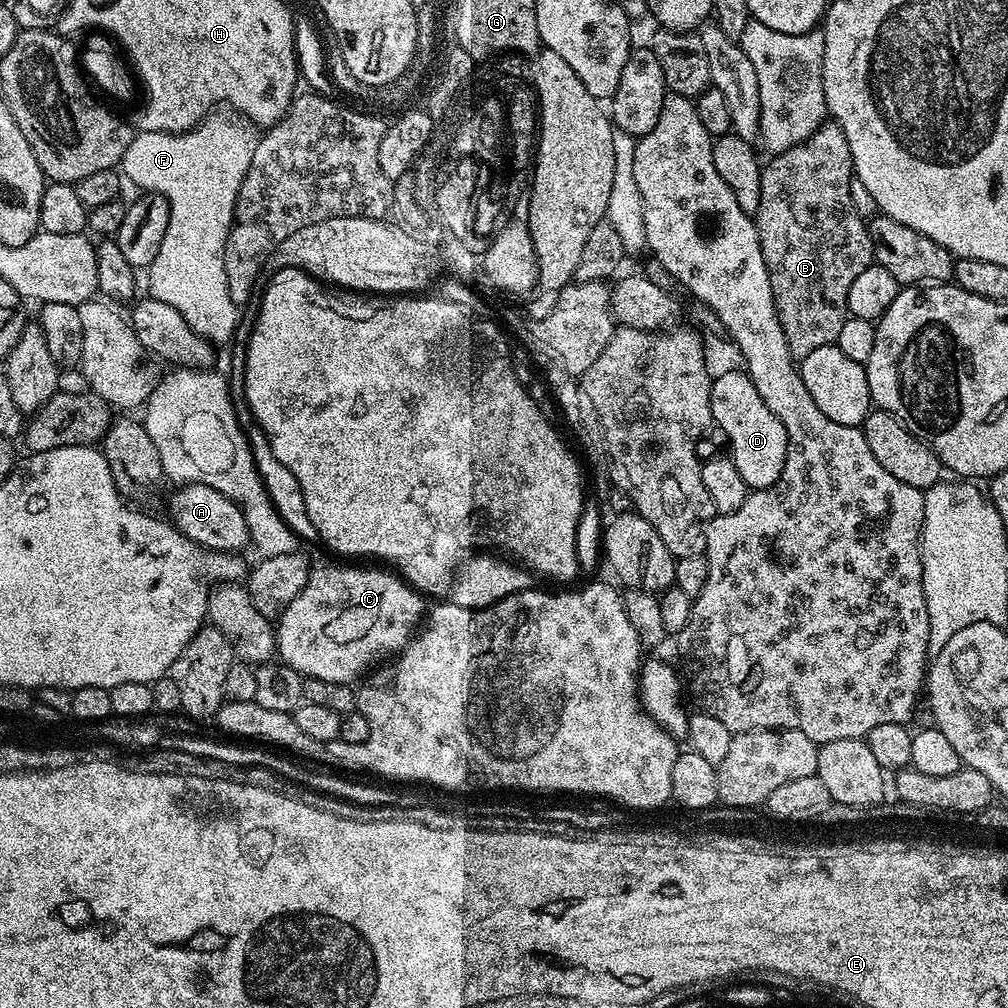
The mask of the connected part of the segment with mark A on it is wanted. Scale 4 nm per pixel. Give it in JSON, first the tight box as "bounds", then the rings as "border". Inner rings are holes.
{"bounds":[168,483,250,553],"border":[[[181,483],[168,500],[168,512],[175,528],[188,540],[193,540],[209,552],[239,553],[248,548],[250,537],[242,510],[226,494],[201,483]]]}

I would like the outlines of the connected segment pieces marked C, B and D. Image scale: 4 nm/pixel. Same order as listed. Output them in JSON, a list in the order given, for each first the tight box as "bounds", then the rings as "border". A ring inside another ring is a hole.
[{"bounds":[275,567,426,684],"border":[[[313,567],[306,586],[302,586],[302,594],[286,606],[275,625],[279,659],[305,678],[313,676],[322,678],[322,682],[352,684],[373,666],[379,665],[383,656],[399,653],[417,631],[425,615],[426,604],[424,608],[425,597],[417,589],[399,575],[388,572],[379,572],[376,568]]]},{"bounds":[754,122,872,361],"border":[[[835,122],[820,125],[810,138],[785,152],[777,152],[772,161],[760,169],[762,198],[754,213],[758,242],[762,246],[762,258],[770,278],[770,290],[776,303],[776,317],[786,334],[790,354],[795,361],[802,361],[818,346],[835,344],[842,322],[848,315],[850,285],[862,270],[872,263],[872,243],[865,217],[854,210],[854,198],[850,198],[850,186],[854,179],[850,142]]]},{"bounds":[712,371,788,489],"border":[[[747,371],[722,374],[722,378],[713,380],[712,418],[715,427],[721,428],[728,435],[730,459],[734,466],[738,466],[738,474],[742,474],[749,489],[770,487],[784,469],[788,439],[782,422],[770,414],[770,406],[766,406],[762,394],[758,394],[754,388],[754,382],[748,377]]]}]

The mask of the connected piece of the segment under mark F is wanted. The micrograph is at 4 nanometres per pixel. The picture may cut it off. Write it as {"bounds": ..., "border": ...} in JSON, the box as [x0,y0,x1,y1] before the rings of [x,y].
{"bounds":[122,110,258,346],"border":[[[213,110],[209,112],[191,132],[140,132],[139,134],[133,135],[130,146],[126,150],[122,161],[122,176],[127,183],[129,180],[130,183],[137,184],[138,187],[144,188],[140,190],[143,190],[145,193],[162,196],[168,201],[168,233],[164,236],[164,242],[160,245],[154,262],[146,269],[146,276],[148,276],[147,291],[158,302],[166,302],[166,306],[174,306],[174,310],[178,310],[178,314],[182,314],[182,318],[196,335],[203,336],[205,340],[216,346],[226,343],[236,332],[235,312],[238,312],[238,306],[230,298],[230,290],[226,286],[224,243],[234,223],[238,190],[246,178],[246,170],[250,170],[250,162],[252,161],[252,155],[256,149],[256,141],[258,139],[257,129],[253,127],[249,121],[241,118],[239,115],[233,114],[231,111],[220,111],[221,110]]]}

